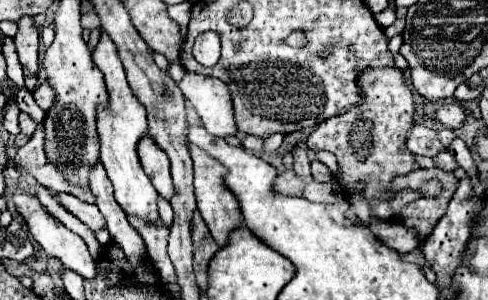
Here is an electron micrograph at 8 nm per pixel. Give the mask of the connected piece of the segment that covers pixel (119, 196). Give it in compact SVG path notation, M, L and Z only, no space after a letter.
M100 30L100 42L92 52L92 60L94 64L102 70L104 80L106 80L106 88L108 88L108 106L106 108L96 108L96 128L98 128L98 138L100 138L100 162L104 164L108 178L114 186L114 198L116 202L122 206L122 210L126 214L136 214L148 220L158 220L158 192L152 186L150 178L146 176L146 172L140 166L138 160L138 140L148 132L148 124L146 124L146 110L140 104L140 100L132 94L128 82L126 82L126 74L124 74L124 66L120 62L120 56L116 54L116 44L108 38L108 34L104 34L104 30Z

